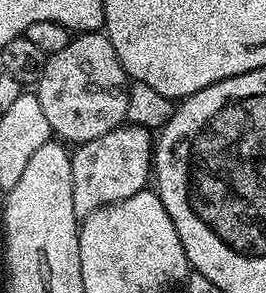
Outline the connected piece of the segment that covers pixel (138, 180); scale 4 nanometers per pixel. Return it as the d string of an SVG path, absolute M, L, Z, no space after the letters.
M120 125L101 137L80 144L72 152L71 185L73 204L79 217L90 215L100 207L113 204L146 190L155 167L155 139L145 127Z

